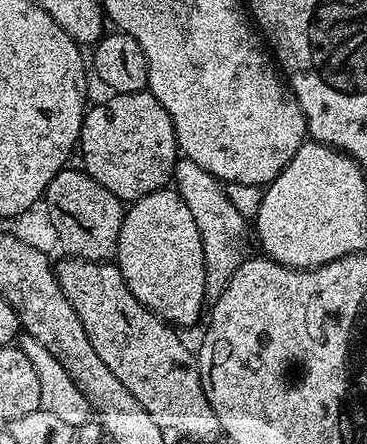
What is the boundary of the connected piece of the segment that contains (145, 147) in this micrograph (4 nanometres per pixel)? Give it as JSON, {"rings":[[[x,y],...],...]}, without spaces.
{"rings":[[[147,90],[132,94],[110,95],[108,102],[99,102],[90,107],[83,115],[83,127],[77,143],[78,153],[83,153],[82,169],[87,171],[97,184],[109,188],[113,196],[123,203],[130,204],[141,196],[149,196],[149,192],[164,189],[172,181],[175,164],[181,151],[175,139],[173,120],[165,108],[161,108],[161,100],[157,100]]]}

